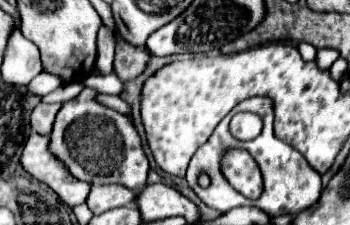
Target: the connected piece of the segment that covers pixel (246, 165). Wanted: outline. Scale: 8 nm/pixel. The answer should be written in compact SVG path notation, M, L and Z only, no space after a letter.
M226 150L222 154L222 174L233 188L246 198L258 198L263 192L263 178L252 156L246 150Z

